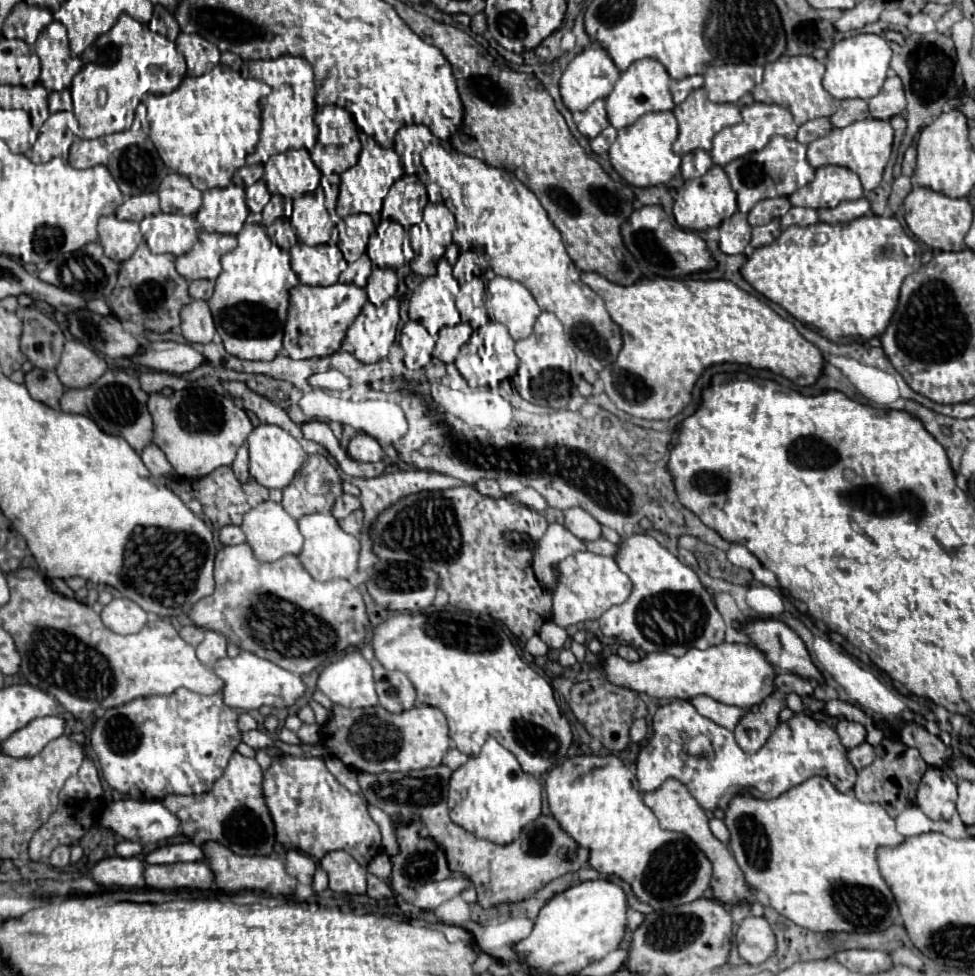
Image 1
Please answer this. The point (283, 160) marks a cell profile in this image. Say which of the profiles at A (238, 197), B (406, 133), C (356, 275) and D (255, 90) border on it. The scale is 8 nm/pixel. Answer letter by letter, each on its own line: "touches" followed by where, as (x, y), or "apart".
A: apart
B: apart
C: apart
D: apart

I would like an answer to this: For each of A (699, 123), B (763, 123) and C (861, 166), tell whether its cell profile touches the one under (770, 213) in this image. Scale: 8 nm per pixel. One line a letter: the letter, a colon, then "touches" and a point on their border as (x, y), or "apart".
A: apart
B: apart
C: apart

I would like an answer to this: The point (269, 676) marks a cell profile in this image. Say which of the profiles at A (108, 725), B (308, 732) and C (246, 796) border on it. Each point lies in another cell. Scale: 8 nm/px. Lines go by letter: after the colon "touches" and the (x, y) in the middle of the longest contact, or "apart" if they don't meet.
A: touches (227, 704)
B: apart
C: apart

